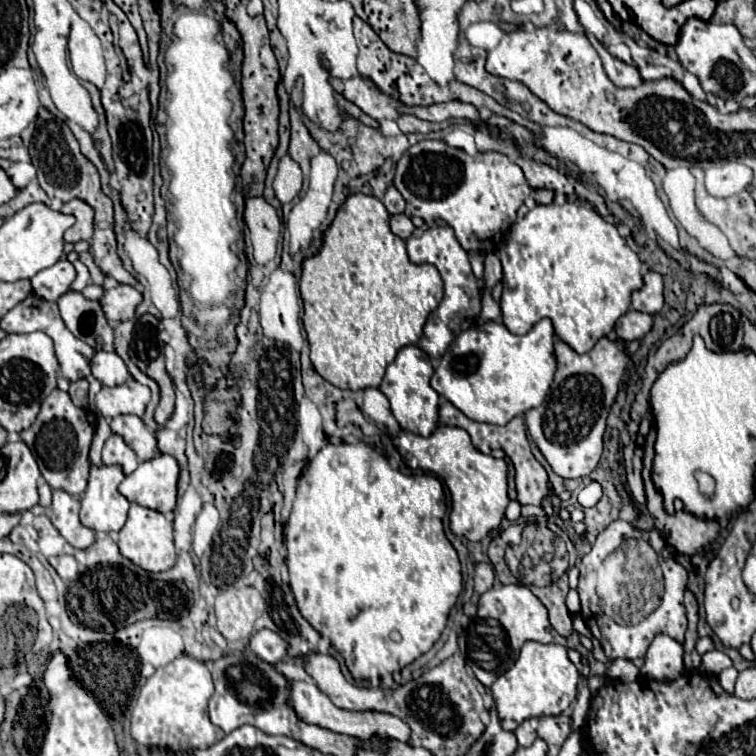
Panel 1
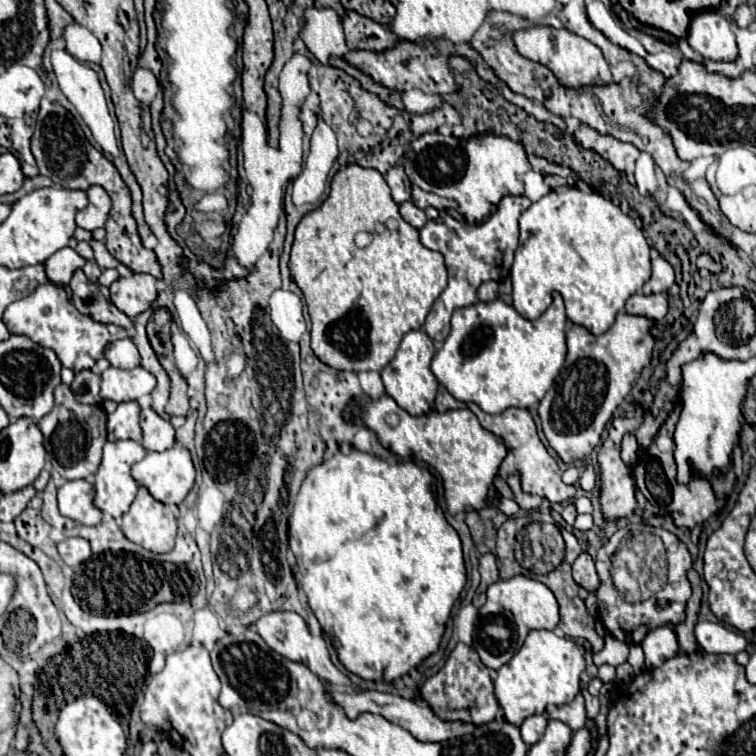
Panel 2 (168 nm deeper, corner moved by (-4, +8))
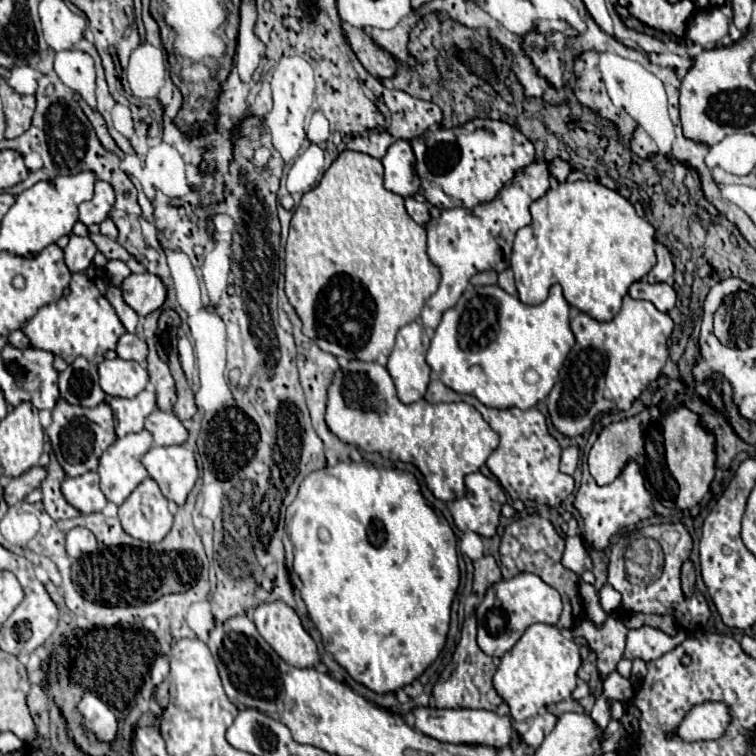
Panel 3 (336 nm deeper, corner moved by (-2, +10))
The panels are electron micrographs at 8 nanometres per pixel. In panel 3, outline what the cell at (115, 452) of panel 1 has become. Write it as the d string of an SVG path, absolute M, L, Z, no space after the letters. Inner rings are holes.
M142 391L132 399L114 397L110 401L114 411L116 435L124 437L126 433L136 433L144 429L144 417L156 409L156 395L152 391Z

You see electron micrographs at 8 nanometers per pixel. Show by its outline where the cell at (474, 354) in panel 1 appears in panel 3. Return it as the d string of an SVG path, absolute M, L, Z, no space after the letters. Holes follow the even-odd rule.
M500 285L468 287L456 307L444 313L426 353L426 363L446 387L456 393L474 393L486 407L530 409L548 397L574 345L568 313L570 305L560 285L552 285L548 299L536 307L522 305ZM528 371L531 376L526 381Z

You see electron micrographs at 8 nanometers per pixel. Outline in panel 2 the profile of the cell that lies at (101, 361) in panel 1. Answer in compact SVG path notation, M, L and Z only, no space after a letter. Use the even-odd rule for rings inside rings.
M128 337L114 341L108 347L106 359L112 363L112 367L118 367L118 369L134 369L140 365L140 353L138 353L136 345L132 343L132 339L128 339Z

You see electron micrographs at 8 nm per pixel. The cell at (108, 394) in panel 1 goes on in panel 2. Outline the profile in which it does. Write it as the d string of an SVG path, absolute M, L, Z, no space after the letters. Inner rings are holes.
M108 367L102 373L102 385L100 385L100 397L102 399L112 399L116 403L124 401L136 401L156 387L156 377L146 371L144 367L134 367L134 369L116 369Z

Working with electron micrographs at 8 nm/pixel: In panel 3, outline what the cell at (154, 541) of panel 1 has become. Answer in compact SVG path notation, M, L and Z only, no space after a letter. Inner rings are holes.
M144 479L118 507L124 531L144 543L160 543L172 529L172 513L156 481Z

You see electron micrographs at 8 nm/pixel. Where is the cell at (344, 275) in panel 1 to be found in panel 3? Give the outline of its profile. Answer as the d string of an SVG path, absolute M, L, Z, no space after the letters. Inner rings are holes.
M344 151L340 153L340 157L330 165L330 169L324 173L322 181L308 193L304 193L292 221L290 221L290 235L288 235L288 245L286 245L286 295L290 299L290 303L294 305L298 317L302 319L302 333L306 337L310 337L322 351L334 355L334 357L342 357L342 359L358 359L358 361L380 361L386 359L392 349L394 349L394 339L398 329L402 329L404 325L416 321L420 317L420 311L426 303L426 299L436 293L438 285L440 285L440 269L430 261L428 253L426 253L426 231L422 225L414 223L406 209L404 209L404 199L396 197L396 193L388 193L382 185L384 179L384 167L378 159L368 157L364 153L356 153L356 151Z

